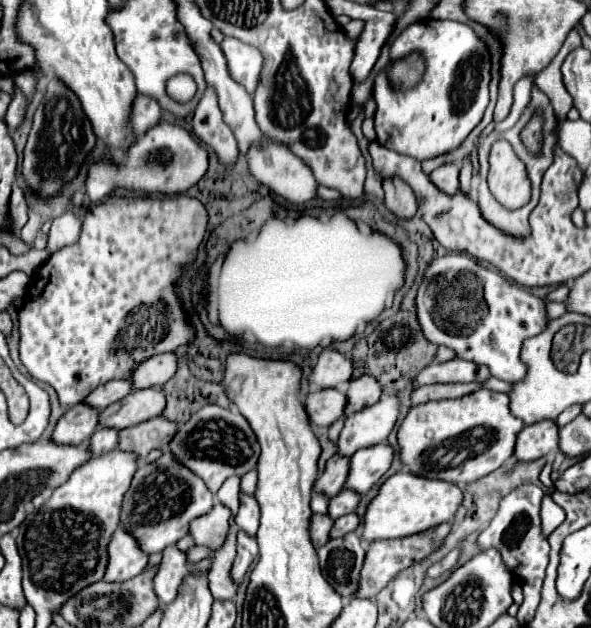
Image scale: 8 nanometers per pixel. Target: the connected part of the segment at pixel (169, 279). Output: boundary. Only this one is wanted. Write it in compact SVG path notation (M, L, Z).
M185 194L165 196L165 198L155 198L155 196L143 196L143 198L113 196L113 198L107 198L103 204L91 206L87 210L85 218L83 218L79 240L75 244L69 244L69 246L63 246L61 250L57 250L49 258L49 262L45 262L45 266L41 266L41 270L37 270L37 274L33 274L35 278L31 280L29 292L25 294L25 306L19 310L19 332L21 332L19 354L21 354L23 366L27 368L27 372L35 380L41 380L41 382L53 386L53 390L59 396L61 406L73 406L73 404L81 402L81 398L85 398L85 394L89 394L89 390L97 388L99 384L111 382L115 378L129 378L129 370L133 370L133 366L137 362L143 362L145 358L149 358L153 354L173 352L175 348L185 346L189 340L193 340L193 328L189 326L189 322L185 318L181 302L175 296L175 286L173 284L179 276L179 266L185 266L187 262L191 262L195 258L197 248L203 242L207 222L209 222L209 216L207 216L205 206L197 198L189 198Z

